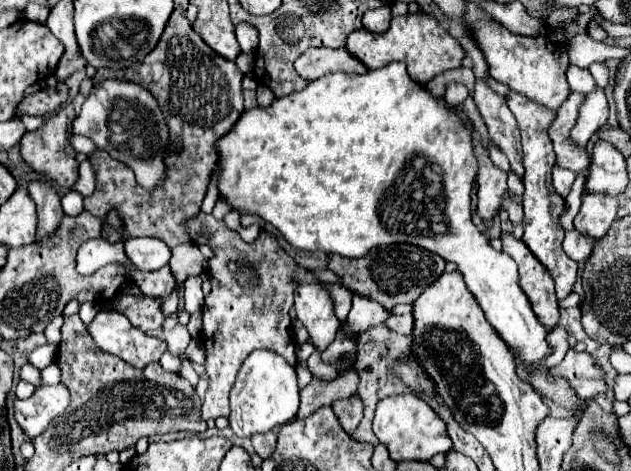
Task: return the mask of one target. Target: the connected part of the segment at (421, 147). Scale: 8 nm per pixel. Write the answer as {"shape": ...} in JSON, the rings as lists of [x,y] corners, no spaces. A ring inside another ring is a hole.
{"shape":[[[389,63],[389,65],[381,67],[381,69],[367,71],[363,75],[331,73],[331,75],[325,75],[325,77],[319,77],[319,79],[311,81],[299,93],[291,93],[291,95],[287,95],[283,99],[275,99],[273,105],[269,105],[265,109],[255,107],[255,109],[245,111],[245,115],[239,117],[239,121],[235,123],[233,133],[223,137],[223,141],[219,141],[219,161],[221,161],[221,167],[223,167],[223,171],[219,175],[219,191],[221,191],[221,195],[227,197],[231,207],[239,209],[241,213],[257,213],[265,221],[273,223],[285,235],[285,239],[291,245],[295,245],[295,247],[299,247],[303,251],[323,251],[323,253],[337,253],[337,255],[343,255],[343,257],[363,257],[373,247],[391,245],[391,243],[411,243],[411,245],[419,245],[419,247],[423,247],[423,249],[427,249],[431,253],[437,253],[445,261],[457,263],[459,271],[465,277],[465,285],[477,297],[481,309],[485,311],[487,321],[491,323],[491,327],[507,343],[509,351],[515,357],[515,363],[527,367],[529,383],[533,385],[533,389],[541,397],[545,397],[547,401],[553,401],[561,409],[567,409],[571,415],[583,417],[587,413],[587,401],[575,395],[575,389],[569,385],[569,381],[563,375],[553,375],[549,367],[541,365],[541,361],[553,353],[553,347],[547,341],[547,335],[549,335],[547,327],[537,319],[537,315],[531,309],[531,303],[529,303],[527,295],[521,291],[521,287],[517,283],[519,277],[517,277],[515,261],[511,261],[511,257],[507,257],[505,253],[491,249],[489,247],[489,237],[485,237],[471,221],[471,211],[469,211],[469,207],[471,207],[471,191],[473,191],[473,181],[475,181],[475,175],[477,175],[477,155],[475,155],[475,149],[473,149],[471,131],[463,125],[461,117],[445,101],[441,101],[441,97],[435,97],[433,93],[429,93],[427,87],[423,87],[421,83],[417,83],[409,75],[405,63]]]}

